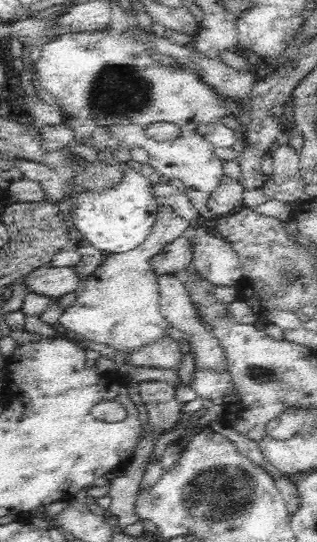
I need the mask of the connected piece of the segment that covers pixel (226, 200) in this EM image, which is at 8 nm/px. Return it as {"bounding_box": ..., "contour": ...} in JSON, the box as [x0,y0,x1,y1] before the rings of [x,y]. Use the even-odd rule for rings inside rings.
{"bounding_box":[207,176,246,217],"contour":[[[224,176],[210,194],[207,207],[217,217],[228,217],[229,214],[238,213],[245,208],[245,204],[242,204],[242,193],[246,189],[242,180]]]}

